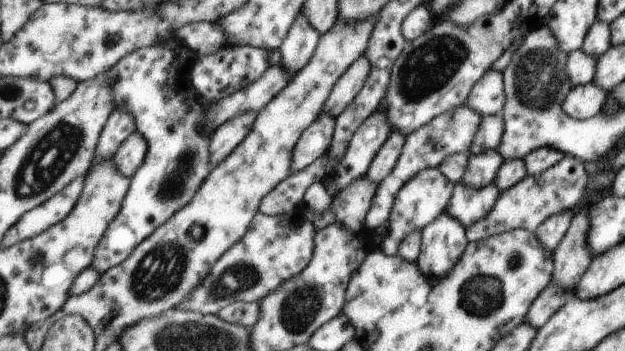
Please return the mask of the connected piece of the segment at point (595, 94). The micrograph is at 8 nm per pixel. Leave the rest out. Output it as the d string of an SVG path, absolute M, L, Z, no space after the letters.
M594 82L578 84L571 88L564 102L562 110L570 118L584 120L600 113L606 99L604 90L598 88Z

